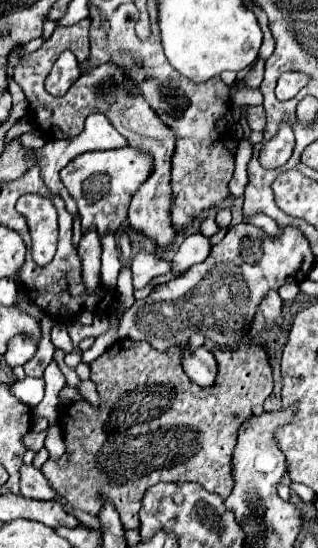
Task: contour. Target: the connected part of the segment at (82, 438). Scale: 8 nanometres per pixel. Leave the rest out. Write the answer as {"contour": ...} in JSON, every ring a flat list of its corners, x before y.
{"contour":[[117,340,113,342,107,352,103,356,99,356,95,362,89,364,91,368,91,380,95,382,97,386,97,394,101,398,97,410,95,406,91,406,87,400,77,400,77,402,71,402,69,406,63,406,63,416,59,416,59,426,61,426,61,432,63,432,63,442,65,442,65,454,59,458,59,460,53,460,49,458,45,464,43,464,43,474,45,478,51,482,51,486,63,494,69,504,77,510,83,510,87,514,93,514,99,512,101,508,101,502,99,502,99,496,105,496,109,498,119,516,121,516,121,522,125,528,139,528,139,508,141,508,141,498,143,498,143,492,147,488,151,488,153,484,157,482,199,482,207,492,213,492,213,494,219,494,223,500,231,494,231,488,233,488,233,476,231,476,231,456,233,456,233,450,235,450,235,442,237,442,237,428,241,426,243,420,247,420,251,416,251,406,253,404,263,404,265,398,271,394,273,390,273,378,271,378,271,370,267,370,269,366,269,358,267,358,267,350,259,344,253,344,253,342,247,342,239,348,233,348,233,350,223,350,223,348,215,348,213,350,217,354,217,364,219,364,219,374,217,374,217,382,211,386,211,388,199,388,185,372,183,372,183,366,181,366,181,350,180,348,169,348,165,352,159,352,155,350,149,342,141,340,141,342,135,342,135,340]]}

